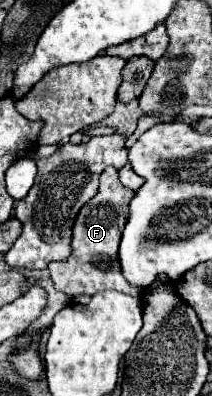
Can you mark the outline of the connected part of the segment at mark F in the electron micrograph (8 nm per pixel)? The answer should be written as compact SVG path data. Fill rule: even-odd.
M105 168L101 174L101 184L99 192L85 208L81 208L75 226L73 226L73 254L63 260L63 262L53 262L49 264L51 280L55 282L55 288L75 296L75 294L97 294L101 290L117 290L123 294L139 296L139 288L131 286L123 274L121 274L121 264L119 264L119 240L123 226L129 218L129 202L135 196L133 190L125 188L119 182L117 170L115 168Z

